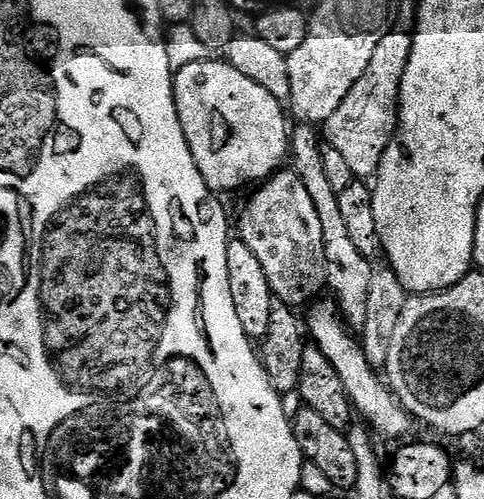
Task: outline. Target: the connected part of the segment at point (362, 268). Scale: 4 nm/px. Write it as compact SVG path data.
M296 124L290 130L290 162L296 174L305 184L314 200L318 217L322 222L322 240L325 241L326 264L328 265L327 289L336 293L335 305L338 307L345 323L353 331L359 332L366 324L366 308L370 297L373 263L350 241L350 232L342 220L338 209L338 194L334 192L330 179L326 177L326 168L322 165L321 135L312 124Z

